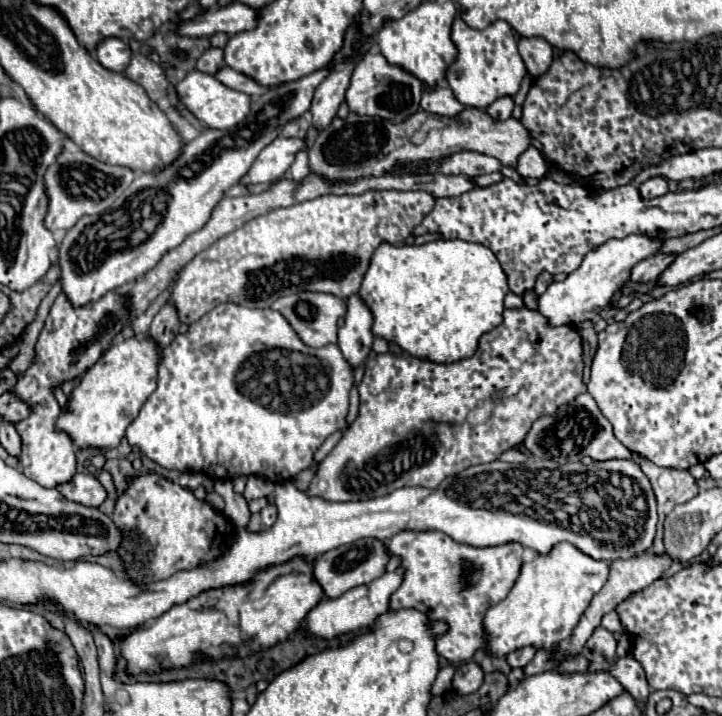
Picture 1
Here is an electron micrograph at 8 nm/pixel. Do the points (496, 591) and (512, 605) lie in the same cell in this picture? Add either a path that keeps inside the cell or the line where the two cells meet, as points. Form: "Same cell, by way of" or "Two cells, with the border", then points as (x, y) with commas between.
Two cells, with the border (485, 646), (485, 614), (490, 607), (497, 605), (508, 596), (516, 579), (518, 579), (523, 563)

